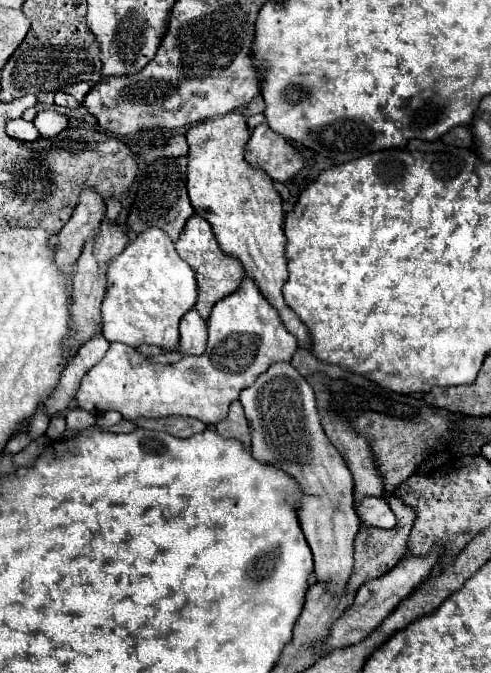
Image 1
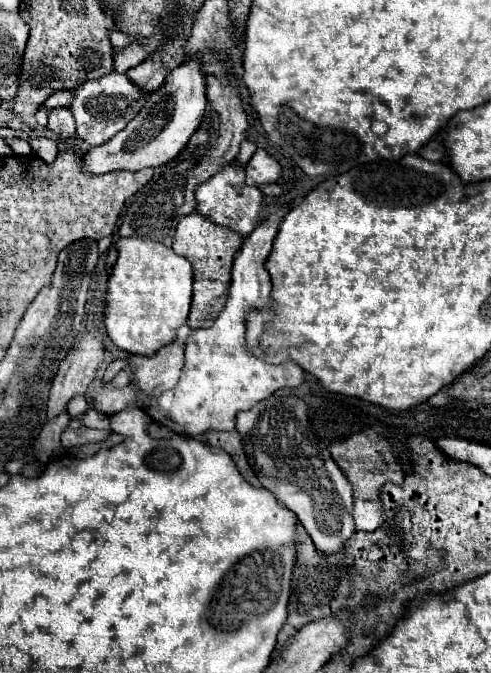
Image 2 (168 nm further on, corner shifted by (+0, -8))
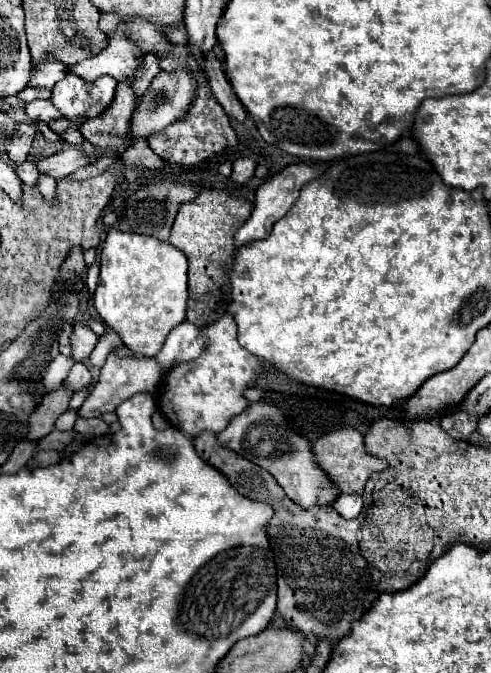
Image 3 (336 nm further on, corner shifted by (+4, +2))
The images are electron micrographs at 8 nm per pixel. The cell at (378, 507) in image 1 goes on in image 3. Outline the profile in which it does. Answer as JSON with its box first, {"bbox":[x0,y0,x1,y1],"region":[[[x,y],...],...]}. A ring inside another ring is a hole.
{"bbox":[335,493,363,519],"region":[[[357,493],[339,495],[337,497],[337,503],[335,503],[335,509],[345,519],[355,519],[361,513],[361,509],[363,509],[363,497],[357,495]]]}

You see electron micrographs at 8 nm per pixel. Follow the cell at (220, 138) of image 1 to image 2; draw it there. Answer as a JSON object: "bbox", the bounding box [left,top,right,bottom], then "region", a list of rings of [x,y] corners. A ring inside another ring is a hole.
{"bbox":[195,161,263,235],"region":[[[237,161],[227,165],[223,171],[213,175],[207,183],[201,183],[199,189],[195,189],[197,199],[197,211],[211,219],[213,223],[227,225],[239,235],[249,235],[257,223],[263,219],[263,193],[257,187],[249,187],[245,183],[245,167],[241,167]]]}

